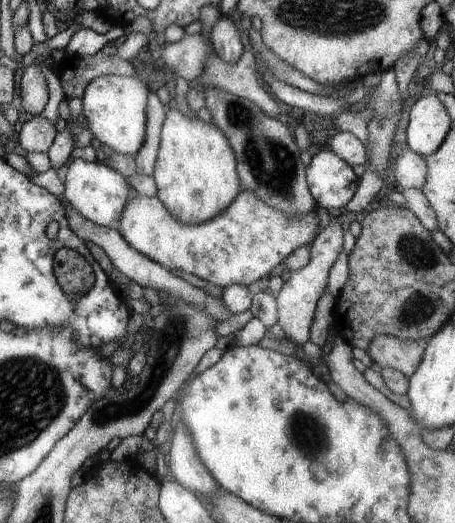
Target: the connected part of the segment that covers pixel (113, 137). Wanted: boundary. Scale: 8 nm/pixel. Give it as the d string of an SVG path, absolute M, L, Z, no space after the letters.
M113 74L102 75L92 79L81 96L82 111L86 119L87 129L92 137L100 144L106 145L111 153L121 155L135 155L142 147L146 133L146 103L148 98L148 87L136 76L116 76Z

